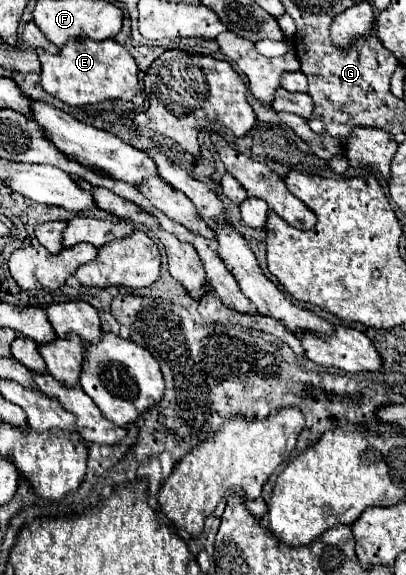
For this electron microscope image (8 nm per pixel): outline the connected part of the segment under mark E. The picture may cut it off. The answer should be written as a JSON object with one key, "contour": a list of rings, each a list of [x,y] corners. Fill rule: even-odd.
{"contour":[[[68,40],[60,54],[38,50],[38,58],[42,64],[42,88],[68,106],[84,106],[116,98],[136,106],[144,104],[144,91],[138,84],[138,66],[130,52],[116,40]]]}

